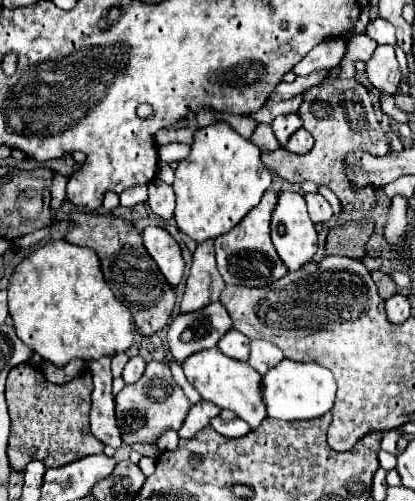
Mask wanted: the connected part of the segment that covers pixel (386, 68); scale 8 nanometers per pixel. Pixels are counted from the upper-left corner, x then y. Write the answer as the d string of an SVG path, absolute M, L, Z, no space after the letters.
M379 45L373 53L373 57L367 61L365 73L373 87L387 93L397 93L399 89L399 63L395 59L395 47L393 45Z

